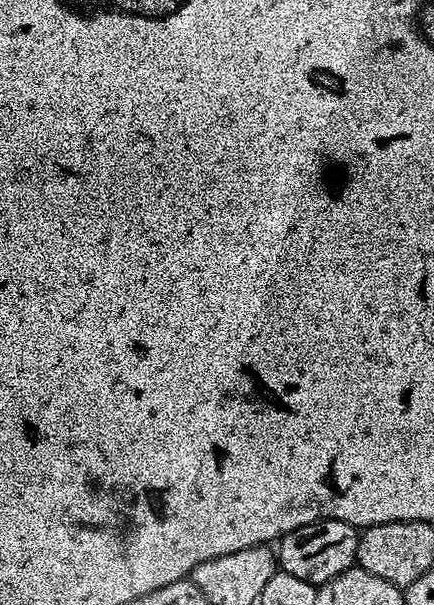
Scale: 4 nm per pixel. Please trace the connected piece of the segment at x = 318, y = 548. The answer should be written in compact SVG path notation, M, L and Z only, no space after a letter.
M323 518L321 522L296 528L280 539L276 546L277 565L285 573L300 576L300 580L310 582L317 588L355 565L358 536L359 531L348 523L335 518Z

